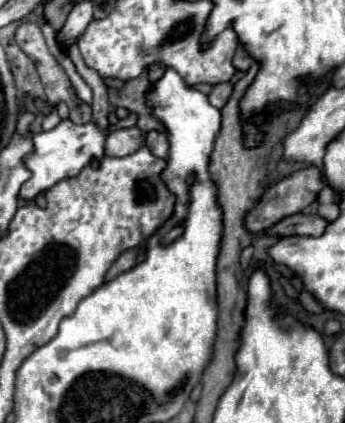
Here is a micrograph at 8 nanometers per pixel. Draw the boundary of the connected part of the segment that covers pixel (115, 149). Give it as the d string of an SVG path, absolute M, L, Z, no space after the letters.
M138 127L130 129L114 129L106 137L106 155L110 157L126 157L132 155L142 143L142 131Z

